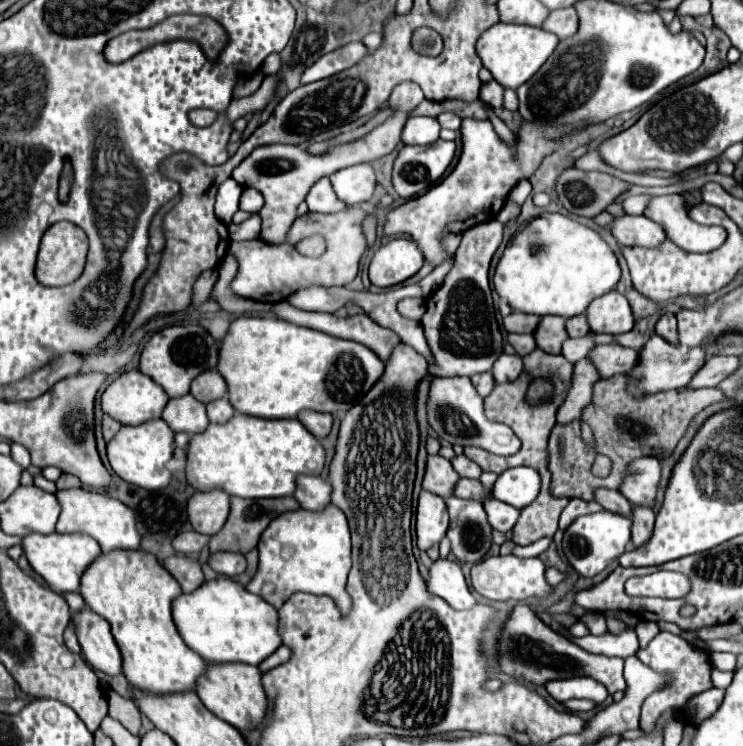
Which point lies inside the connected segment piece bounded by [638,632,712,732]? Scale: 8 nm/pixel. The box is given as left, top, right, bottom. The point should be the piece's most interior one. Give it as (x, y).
(688, 669)

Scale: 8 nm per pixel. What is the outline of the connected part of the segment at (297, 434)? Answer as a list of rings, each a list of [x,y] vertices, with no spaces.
[[[234,414],[234,418],[226,424],[210,424],[206,432],[192,436],[188,444],[188,464],[186,464],[186,480],[198,492],[208,490],[224,490],[230,496],[240,498],[280,498],[292,496],[296,490],[296,478],[300,474],[318,476],[322,474],[326,464],[326,450],[322,444],[304,430],[300,420],[264,420],[252,418],[248,414]]]

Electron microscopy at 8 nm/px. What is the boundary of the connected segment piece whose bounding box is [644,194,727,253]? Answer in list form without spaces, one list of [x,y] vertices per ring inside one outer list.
[[[680,194],[656,196],[646,206],[644,216],[658,222],[666,236],[680,248],[693,253],[708,253],[719,248],[727,238],[720,226],[698,227],[688,216],[688,202]]]

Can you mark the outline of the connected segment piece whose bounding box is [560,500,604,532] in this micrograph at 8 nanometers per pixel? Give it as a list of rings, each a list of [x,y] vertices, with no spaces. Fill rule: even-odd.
[[[570,500],[570,504],[564,508],[562,516],[560,516],[560,530],[564,532],[568,528],[568,524],[572,520],[576,520],[578,516],[586,516],[592,512],[602,512],[604,508],[598,502],[584,502],[584,500]]]

